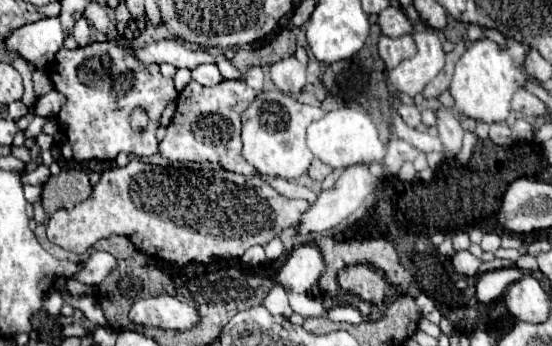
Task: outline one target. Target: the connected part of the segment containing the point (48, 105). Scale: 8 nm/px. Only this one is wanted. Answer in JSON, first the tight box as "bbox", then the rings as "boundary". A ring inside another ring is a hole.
{"bbox":[32,90,64,118],"boundary":[[[52,90],[52,92],[44,94],[44,96],[40,96],[40,98],[34,102],[34,108],[32,108],[32,110],[34,110],[36,116],[56,118],[58,112],[60,112],[60,108],[62,108],[62,104],[64,104],[64,96],[62,96],[60,92]]]}

